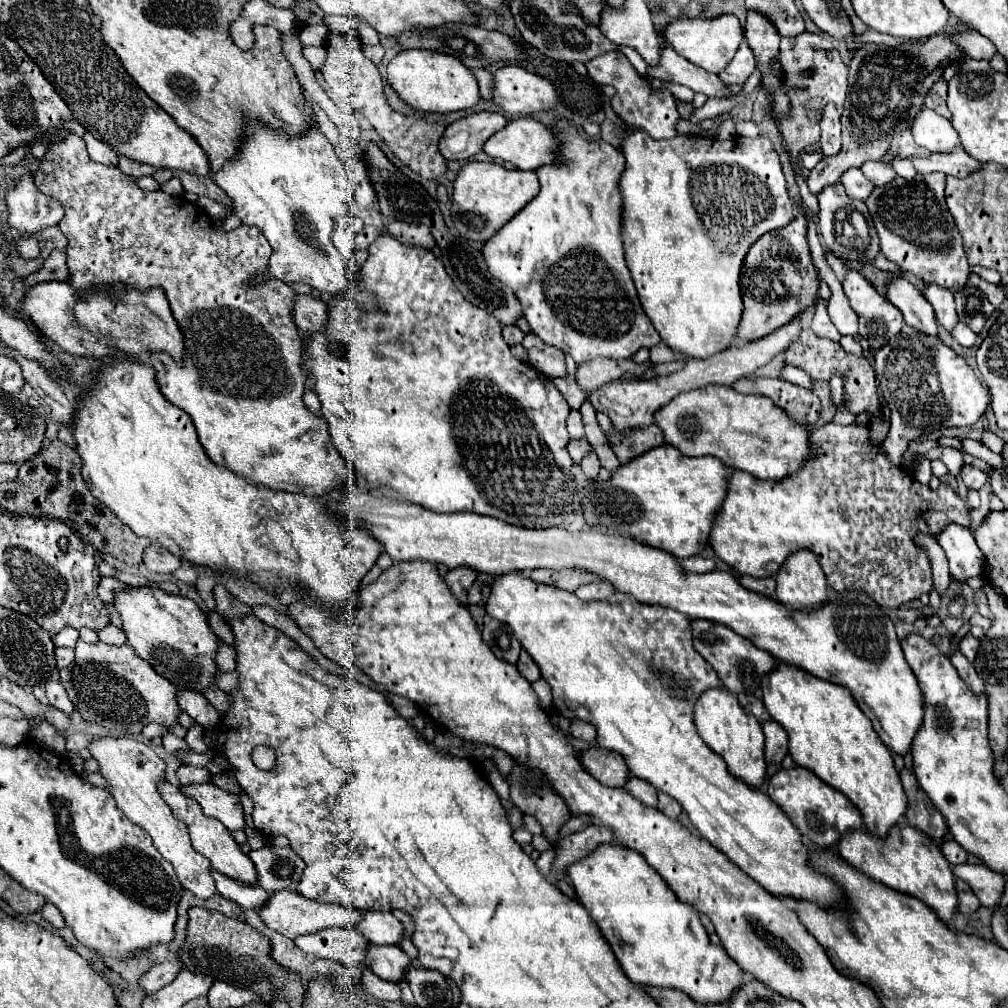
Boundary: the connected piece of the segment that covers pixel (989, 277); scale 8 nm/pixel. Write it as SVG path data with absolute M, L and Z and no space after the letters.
M972 266L971 273L980 275L982 278L993 284L999 284L1001 282L1000 274L993 269L984 269L984 267L980 266Z

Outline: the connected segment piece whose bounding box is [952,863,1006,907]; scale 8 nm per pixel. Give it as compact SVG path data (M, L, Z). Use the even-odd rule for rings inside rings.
M962 863L962 865L954 865L952 871L956 877L970 883L970 887L974 889L976 897L980 899L980 903L984 907L996 907L998 905L998 901L1004 893L1004 885L1006 885L1006 877L1002 873L994 873L984 863L980 863L980 865Z

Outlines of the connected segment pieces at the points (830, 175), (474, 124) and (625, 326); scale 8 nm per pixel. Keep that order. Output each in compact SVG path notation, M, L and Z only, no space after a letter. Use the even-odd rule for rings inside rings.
M948 33L918 43L904 43L894 49L874 43L862 45L850 63L850 89L842 113L842 149L834 157L824 157L814 171L810 171L806 181L810 191L818 193L822 185L832 185L850 167L860 167L866 161L880 161L888 153L894 133L910 129L914 113L924 105L926 91L938 81L946 61L960 61L960 53L960 47Z
M480 111L466 119L458 119L448 125L446 133L440 139L440 153L448 161L462 161L478 155L484 141L506 127L508 119L498 111Z
M560 121L556 131L560 133L560 157L564 163L546 165L536 171L540 193L514 219L510 219L494 239L486 241L482 253L490 273L516 291L526 321L530 321L532 331L542 341L558 347L578 365L594 357L630 359L638 349L650 349L662 339L642 311L624 259L622 197L618 181L626 159L618 147L602 139L582 139L568 121Z

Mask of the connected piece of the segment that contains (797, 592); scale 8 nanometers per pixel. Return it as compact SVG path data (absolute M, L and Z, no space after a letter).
M806 549L792 553L776 573L776 599L794 611L814 611L828 601L826 577Z

